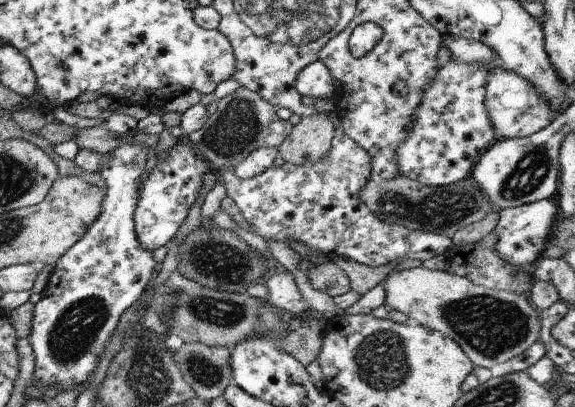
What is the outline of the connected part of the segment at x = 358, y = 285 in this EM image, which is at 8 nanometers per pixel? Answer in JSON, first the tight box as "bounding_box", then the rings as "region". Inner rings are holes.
{"bounding_box":[334,257,402,295],"region":[[[344,257],[334,259],[334,263],[348,276],[350,289],[356,291],[358,295],[364,295],[369,289],[378,285],[386,277],[386,274],[390,273],[401,261],[402,259],[398,259],[398,261],[372,268]]]}

